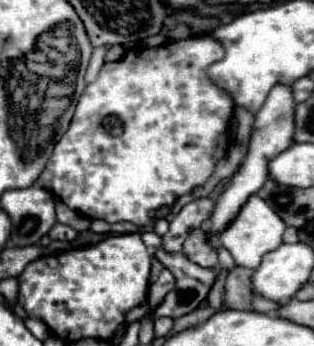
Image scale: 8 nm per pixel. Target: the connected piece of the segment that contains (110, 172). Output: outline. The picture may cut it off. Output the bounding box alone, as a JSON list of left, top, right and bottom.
[37,35,235,227]

